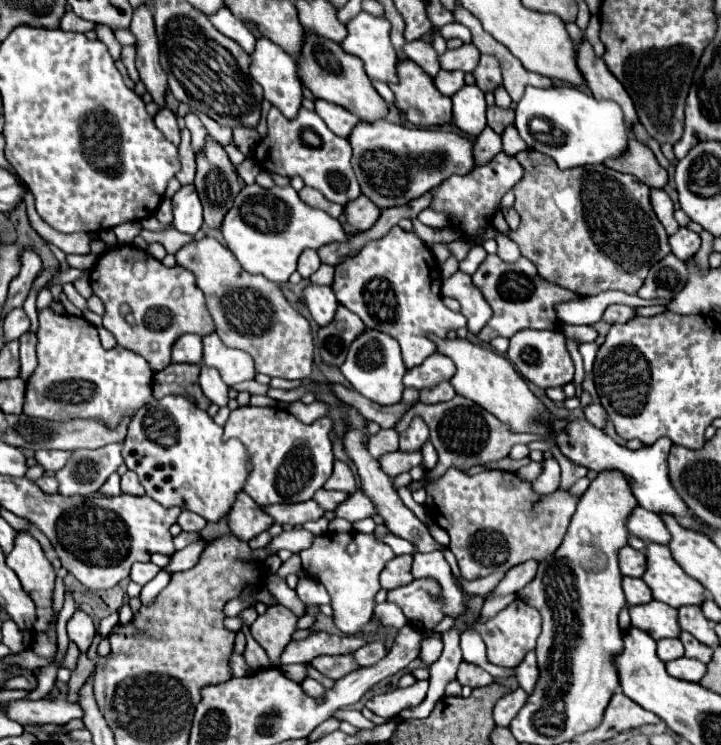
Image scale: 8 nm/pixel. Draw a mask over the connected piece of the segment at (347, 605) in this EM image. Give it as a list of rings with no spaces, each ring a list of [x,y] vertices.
[[[353,530],[347,534],[323,534],[313,542],[311,548],[299,552],[299,556],[305,574],[315,578],[317,582],[323,582],[323,586],[327,588],[331,596],[335,626],[343,634],[353,636],[373,616],[375,594],[381,590],[379,574],[385,564],[395,557],[394,552],[383,542],[373,540],[371,534]]]

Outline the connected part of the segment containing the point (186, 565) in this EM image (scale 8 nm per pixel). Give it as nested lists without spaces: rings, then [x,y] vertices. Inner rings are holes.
[[[197,540],[197,542],[193,542],[193,544],[189,544],[187,548],[175,552],[175,554],[171,556],[171,564],[167,566],[167,570],[169,570],[169,572],[183,572],[183,570],[193,568],[193,566],[199,562],[199,556],[201,556],[203,548],[205,548],[205,544]]]

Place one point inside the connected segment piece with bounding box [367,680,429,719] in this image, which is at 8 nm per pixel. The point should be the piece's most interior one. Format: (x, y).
(388, 705)

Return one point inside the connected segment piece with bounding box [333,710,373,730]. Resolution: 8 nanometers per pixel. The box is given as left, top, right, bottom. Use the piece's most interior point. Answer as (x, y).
(357, 719)

